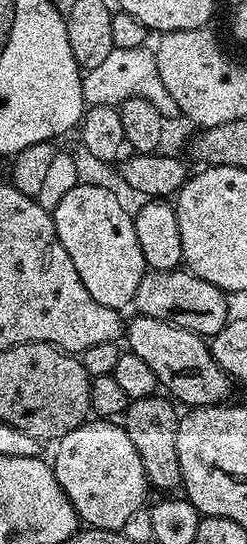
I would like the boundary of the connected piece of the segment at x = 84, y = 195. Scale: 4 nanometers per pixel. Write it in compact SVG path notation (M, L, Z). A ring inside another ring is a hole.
M78 182L74 188L67 190L67 194L63 194L59 206L51 209L51 215L59 242L63 242L63 250L71 254L71 262L75 262L75 270L79 270L83 286L87 286L87 294L91 294L95 302L103 302L103 306L128 309L135 298L135 290L139 290L139 282L145 277L147 265L143 250L139 250L139 238L135 238L133 216L121 205L120 198L101 184Z

